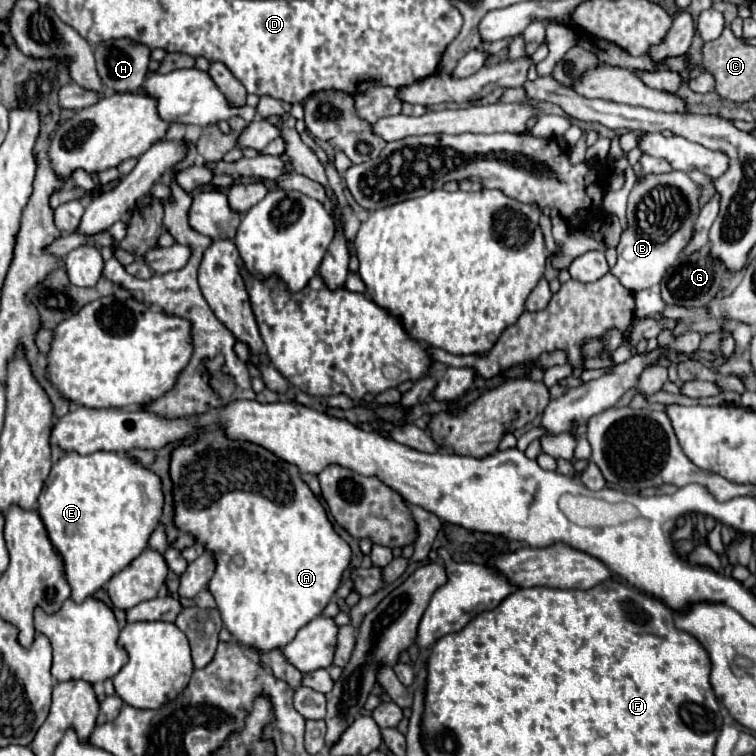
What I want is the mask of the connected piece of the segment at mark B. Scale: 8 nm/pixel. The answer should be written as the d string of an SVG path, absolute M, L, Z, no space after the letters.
M633 165L637 183L627 201L627 229L623 229L617 243L617 263L611 273L623 287L637 293L657 287L663 273L685 251L695 231L695 219L699 217L699 185L683 171L669 171L663 175L641 173L639 165Z

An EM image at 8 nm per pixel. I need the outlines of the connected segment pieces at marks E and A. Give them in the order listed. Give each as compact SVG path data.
M97 451L91 455L67 453L51 467L51 473L37 501L37 513L43 519L49 541L63 561L65 579L71 587L71 599L75 603L83 603L87 597L95 595L115 573L125 569L141 555L161 519L161 509L163 495L159 477L147 467L137 465L127 455L107 451Z
M211 427L209 431L201 433L195 439L195 443L189 443L189 445L181 443L181 445L173 447L171 457L169 457L169 477L173 481L173 505L175 505L173 523L175 523L175 527L183 533L189 533L195 539L195 543L203 545L205 551L211 551L215 555L215 573L209 581L209 591L217 601L217 609L221 613L223 625L229 629L229 633L233 637L239 639L239 643L243 647L255 647L257 651L271 651L271 649L285 647L303 625L307 625L311 619L321 615L325 605L331 601L331 597L341 581L341 575L349 567L349 559L351 559L349 545L333 531L333 525L327 519L323 505L315 499L309 485L301 479L299 467L295 467L291 463L283 463L283 459L279 459L277 455L271 455L271 451L267 451L263 447L255 447L255 443L227 439L227 435L223 435L223 431L215 431L215 427Z

